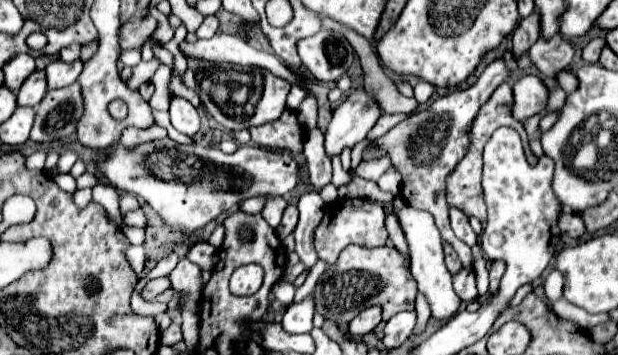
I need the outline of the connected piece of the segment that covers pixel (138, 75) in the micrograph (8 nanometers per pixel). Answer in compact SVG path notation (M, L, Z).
M153 57L151 61L141 61L137 67L133 67L133 77L127 81L127 85L131 89L139 89L141 83L151 81L151 77L159 69L159 65L161 65L161 61L157 57Z

